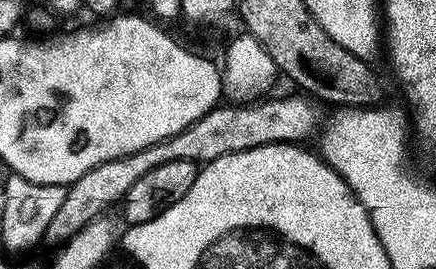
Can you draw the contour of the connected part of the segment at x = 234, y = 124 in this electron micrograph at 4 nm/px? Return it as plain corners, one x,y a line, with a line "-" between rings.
297,95
274,100
263,99
255,104
226,104
226,107
225,105
216,107
178,135
170,136
132,155
112,159
98,167
93,167
74,184
67,187
67,196
63,204
44,232
43,245
46,244
53,250
59,249
82,227
101,217
107,211
106,208
124,200
128,190
137,179
166,162
186,160
197,164
207,164
228,153
243,152
246,149
258,148
260,145
298,144
305,141
302,139
313,133
315,135
319,131
324,120
321,110
323,107
309,97

